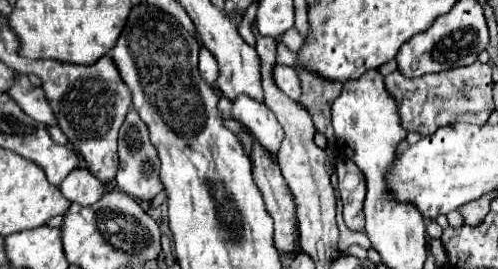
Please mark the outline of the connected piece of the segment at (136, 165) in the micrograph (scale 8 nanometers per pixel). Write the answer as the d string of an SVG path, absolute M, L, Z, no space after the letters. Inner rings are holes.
M135 108L129 110L121 130L119 130L119 170L117 170L117 186L125 192L125 194L131 194L133 198L139 198L139 200L153 200L161 190L163 190L163 182L159 182L159 156L157 156L157 150L153 146L153 142L149 140L149 134L147 134L147 126L141 122L139 118L139 112ZM145 164L153 164L153 170L151 170L151 176L147 176L143 170Z

